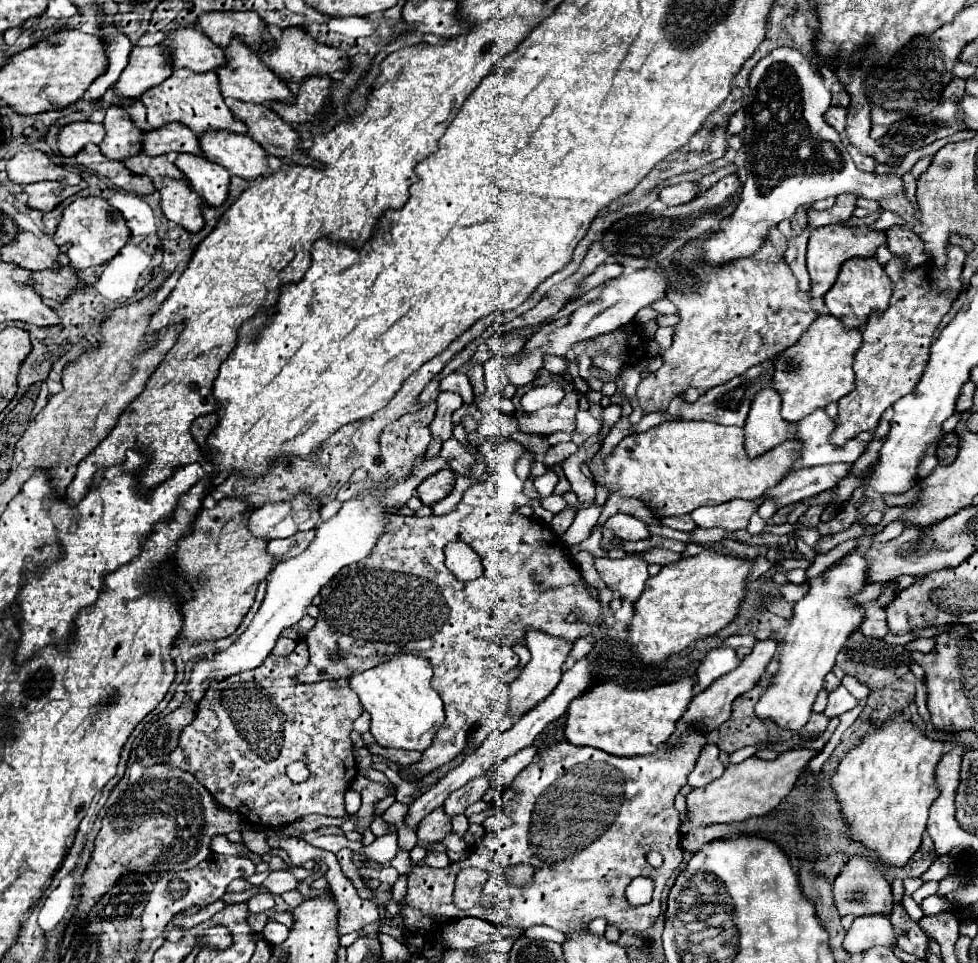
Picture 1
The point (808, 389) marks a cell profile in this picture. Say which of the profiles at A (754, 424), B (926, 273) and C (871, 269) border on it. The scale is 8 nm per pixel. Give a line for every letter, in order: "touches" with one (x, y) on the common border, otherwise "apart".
A: touches (781, 406)
B: touches (852, 366)
C: touches (842, 323)

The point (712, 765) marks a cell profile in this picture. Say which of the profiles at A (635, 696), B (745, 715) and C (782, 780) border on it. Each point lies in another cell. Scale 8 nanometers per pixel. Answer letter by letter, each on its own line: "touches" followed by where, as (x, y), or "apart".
A: apart
B: touches (717, 745)
C: touches (710, 781)

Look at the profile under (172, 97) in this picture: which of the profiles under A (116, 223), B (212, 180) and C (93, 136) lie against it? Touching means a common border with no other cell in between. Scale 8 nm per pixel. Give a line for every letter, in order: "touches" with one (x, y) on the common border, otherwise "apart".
A: apart
B: apart
C: apart

